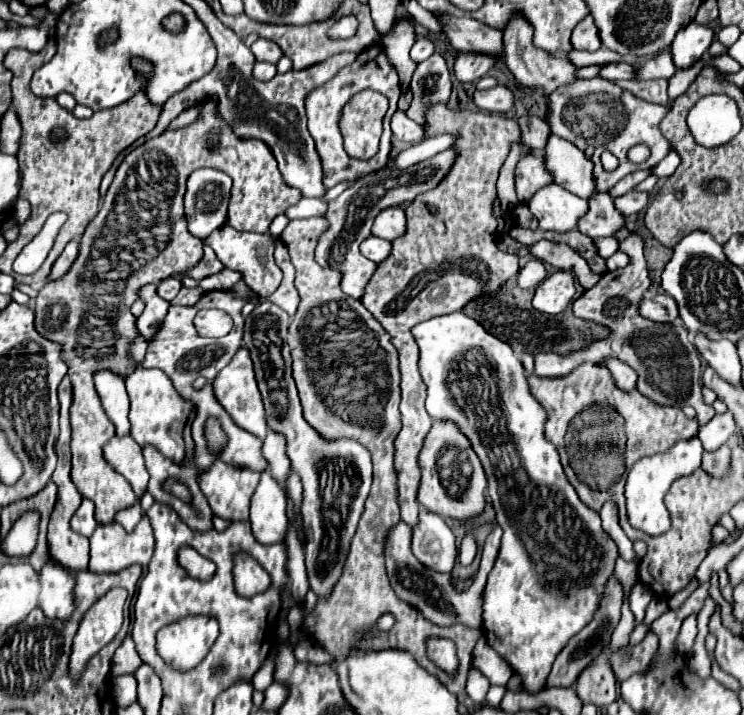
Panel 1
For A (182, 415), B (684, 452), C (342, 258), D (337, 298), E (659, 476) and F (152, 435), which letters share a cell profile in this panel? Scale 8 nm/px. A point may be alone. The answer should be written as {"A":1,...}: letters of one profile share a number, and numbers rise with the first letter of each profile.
{"A":1,"B":2,"C":3,"D":4,"E":2,"F":1}

